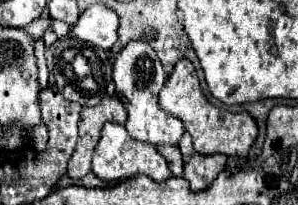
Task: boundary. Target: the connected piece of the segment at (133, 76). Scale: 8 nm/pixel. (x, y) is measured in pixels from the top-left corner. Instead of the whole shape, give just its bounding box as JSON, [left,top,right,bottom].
[112,41,184,145]

